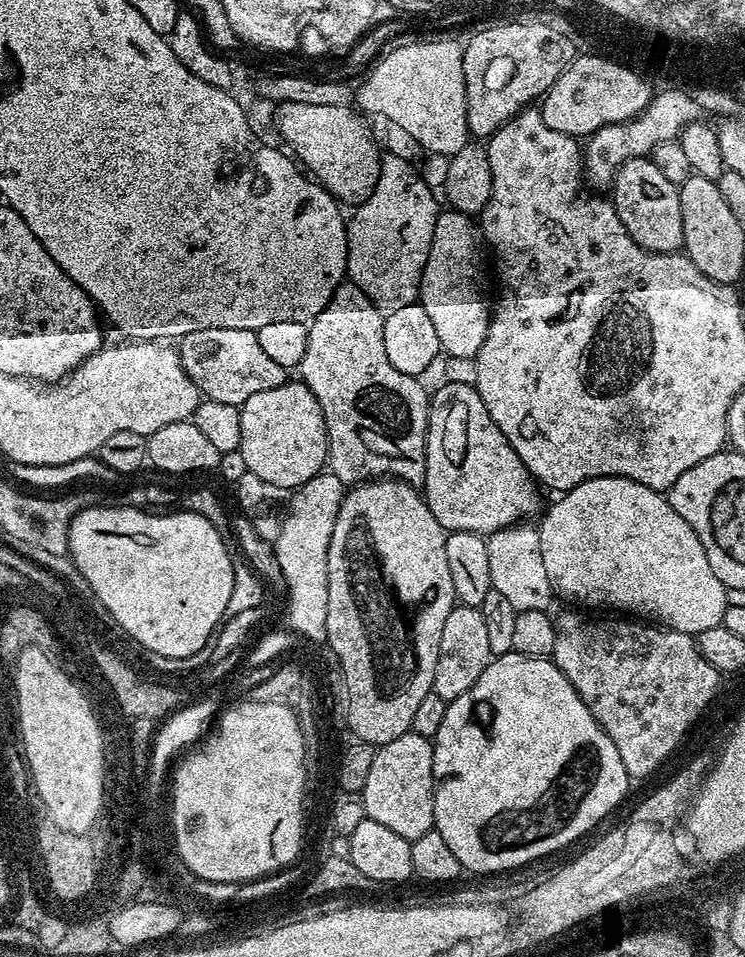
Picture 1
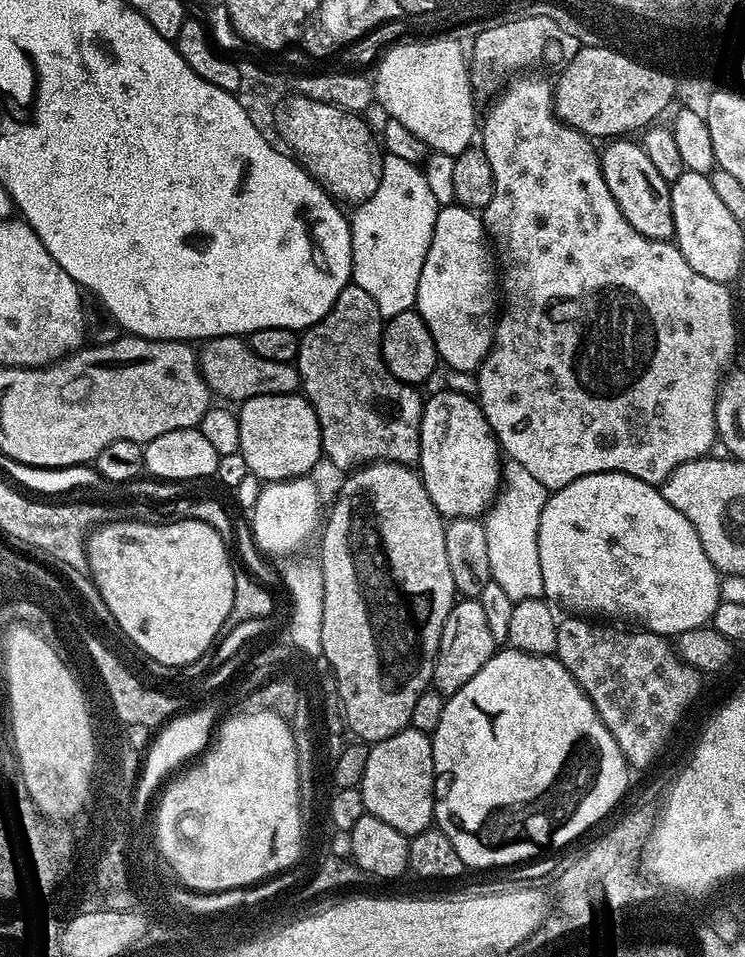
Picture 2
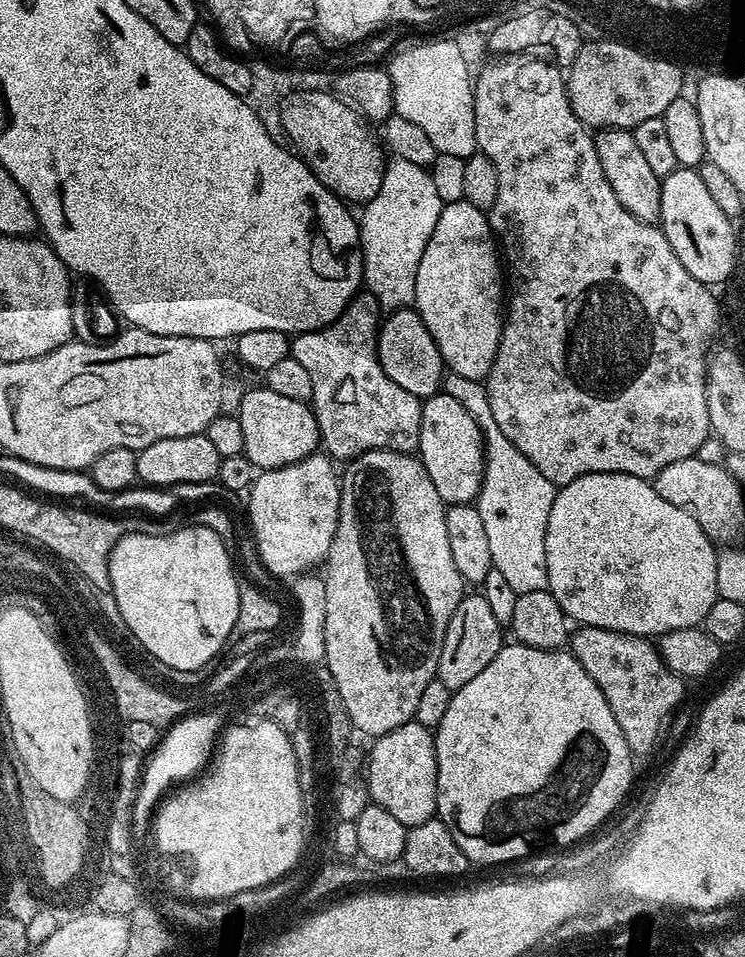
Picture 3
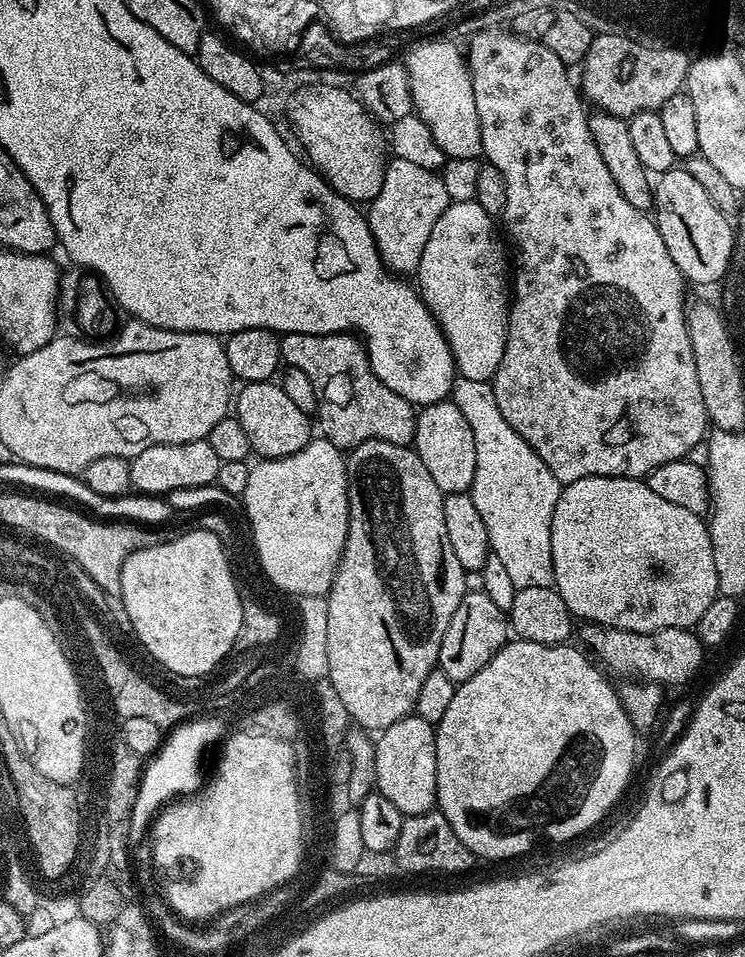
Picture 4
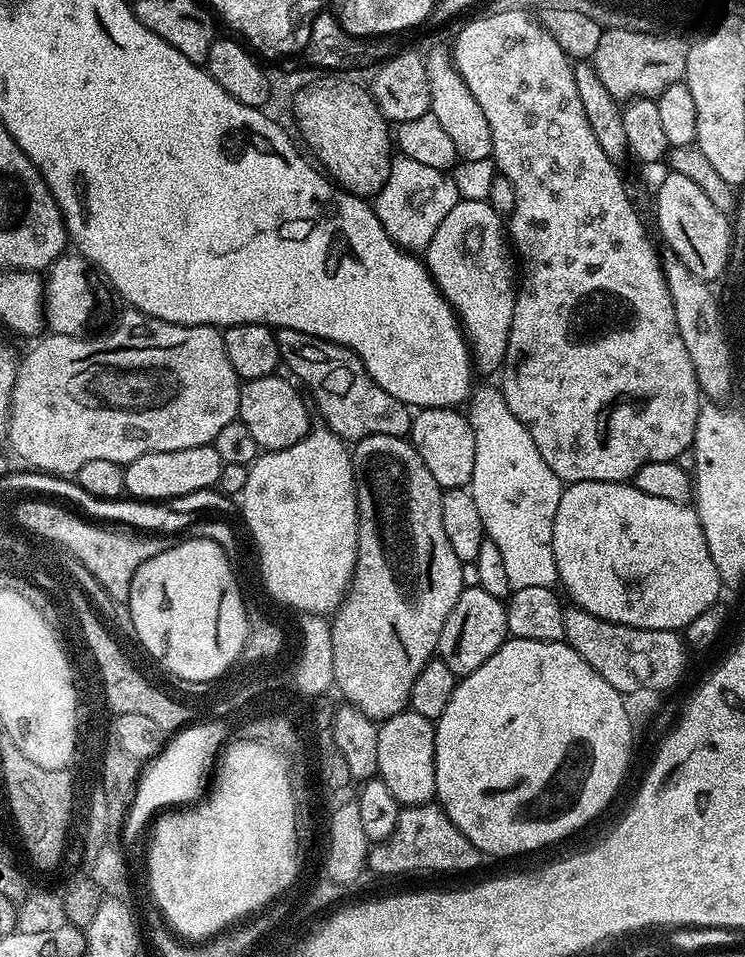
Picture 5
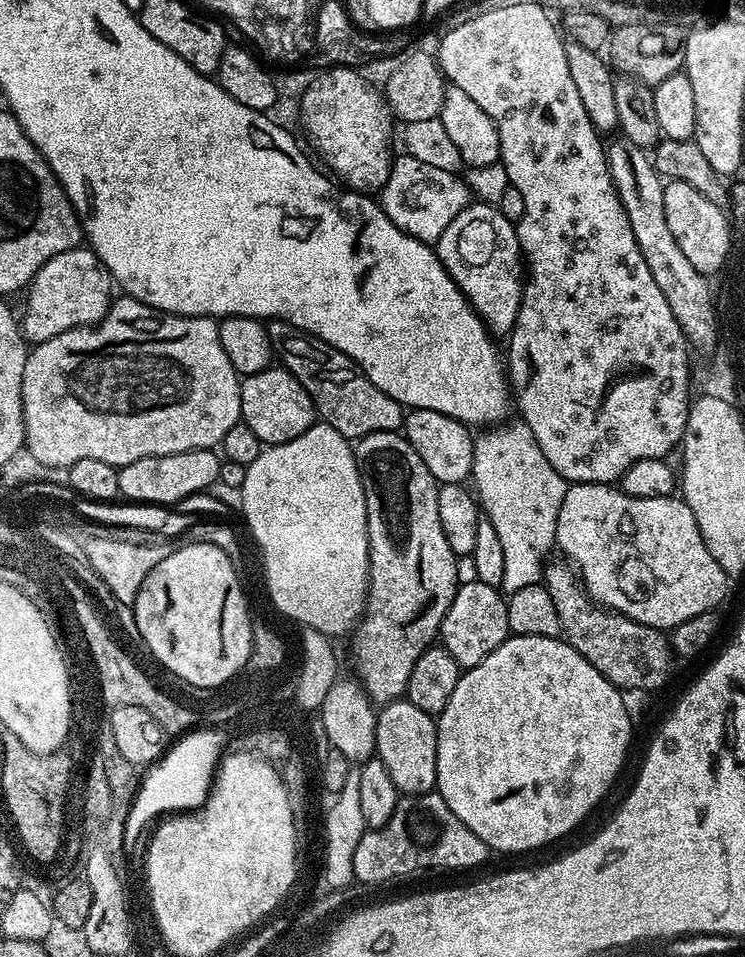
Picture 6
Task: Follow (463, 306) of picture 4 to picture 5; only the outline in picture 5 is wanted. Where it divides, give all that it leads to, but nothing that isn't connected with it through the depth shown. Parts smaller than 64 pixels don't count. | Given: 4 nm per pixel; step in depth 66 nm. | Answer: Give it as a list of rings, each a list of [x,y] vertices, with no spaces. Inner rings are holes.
[[[460,199],[454,210],[442,218],[434,238],[430,238],[426,263],[428,273],[440,287],[440,293],[452,303],[460,327],[470,341],[475,371],[499,373],[510,342],[518,287],[518,264],[505,221],[487,200]]]

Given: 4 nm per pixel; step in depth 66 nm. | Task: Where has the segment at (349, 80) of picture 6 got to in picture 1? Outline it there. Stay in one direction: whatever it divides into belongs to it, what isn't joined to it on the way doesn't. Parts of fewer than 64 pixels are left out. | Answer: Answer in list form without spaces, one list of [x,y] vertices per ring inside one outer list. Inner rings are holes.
[[[348,104],[331,108],[289,106],[278,112],[278,126],[284,132],[286,142],[302,158],[305,167],[323,179],[324,189],[344,206],[366,202],[366,198],[374,194],[374,186],[378,186],[380,177],[382,152],[377,137],[376,140],[372,137],[363,119],[367,120]]]

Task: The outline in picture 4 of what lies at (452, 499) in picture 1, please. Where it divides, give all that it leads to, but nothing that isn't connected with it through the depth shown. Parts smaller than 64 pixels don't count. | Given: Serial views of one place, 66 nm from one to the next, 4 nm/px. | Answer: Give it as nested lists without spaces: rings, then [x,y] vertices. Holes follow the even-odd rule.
[[[451,399],[439,400],[437,404],[426,404],[419,409],[416,418],[416,439],[414,447],[422,458],[426,470],[430,470],[430,478],[438,482],[441,492],[468,492],[474,482],[474,434],[470,434],[470,422],[462,418],[462,410],[454,406]]]

